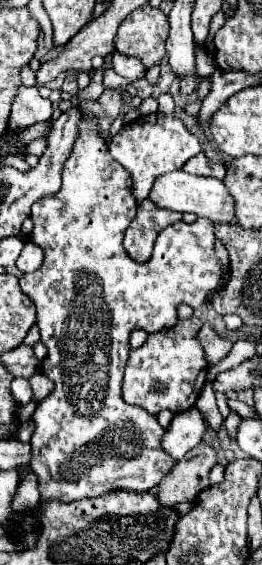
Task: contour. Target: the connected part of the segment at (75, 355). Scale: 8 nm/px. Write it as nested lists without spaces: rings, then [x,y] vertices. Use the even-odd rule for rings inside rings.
[[[86,112],[80,124],[80,136],[62,170],[62,188],[58,194],[40,198],[32,206],[30,218],[34,230],[30,240],[44,250],[44,264],[36,272],[22,274],[20,278],[20,288],[36,304],[36,324],[42,334],[42,344],[48,348],[48,354],[42,360],[42,374],[54,382],[54,390],[38,402],[32,416],[34,432],[30,438],[30,466],[38,476],[42,502],[100,498],[110,490],[148,492],[156,488],[176,464],[176,460],[160,446],[166,428],[158,424],[158,418],[122,400],[120,386],[130,352],[128,338],[134,330],[156,334],[176,326],[178,306],[188,304],[200,308],[200,304],[206,302],[206,294],[218,286],[222,270],[214,256],[214,224],[208,218],[198,218],[194,224],[170,224],[158,234],[150,260],[132,260],[124,250],[122,240],[134,214],[136,202],[130,194],[130,176],[110,156],[104,138],[96,132],[96,120],[88,118]]]

